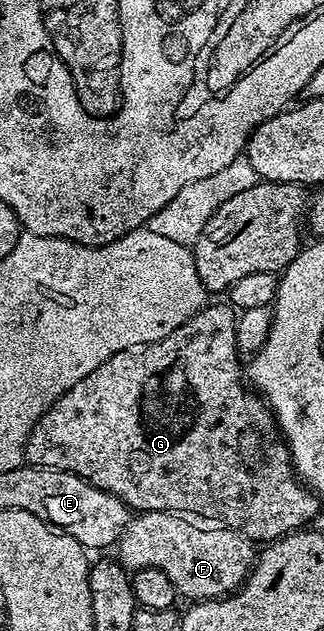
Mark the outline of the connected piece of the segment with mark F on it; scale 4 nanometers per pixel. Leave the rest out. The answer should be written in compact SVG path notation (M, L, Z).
M142 512L129 519L120 535L119 548L118 560L125 568L162 570L188 602L215 600L235 592L248 579L254 563L253 541L229 528L201 526L174 512Z

